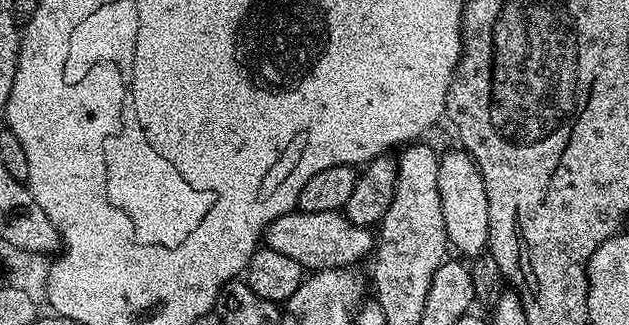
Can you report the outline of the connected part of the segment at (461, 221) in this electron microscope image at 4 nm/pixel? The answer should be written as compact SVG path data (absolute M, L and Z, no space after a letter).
M454 148L439 159L437 192L441 192L441 212L445 216L448 243L463 254L479 254L488 249L489 200L485 196L485 180L481 180L479 165L462 148Z

